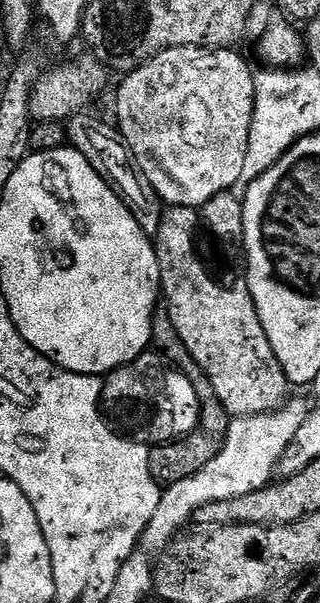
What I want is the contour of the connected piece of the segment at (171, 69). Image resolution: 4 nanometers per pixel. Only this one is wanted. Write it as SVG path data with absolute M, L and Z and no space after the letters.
M169 48L159 56L153 56L149 62L142 65L135 72L127 72L121 77L122 85L118 88L118 120L116 119L116 127L121 132L126 147L137 159L138 156L142 159L140 172L145 183L163 201L170 200L166 202L185 204L187 208L197 209L204 202L208 202L208 198L212 198L221 192L231 191L238 184L240 174L244 170L244 158L248 158L248 134L250 133L252 114L254 113L255 73L250 72L245 58L237 56L236 53L237 51L228 48Z

